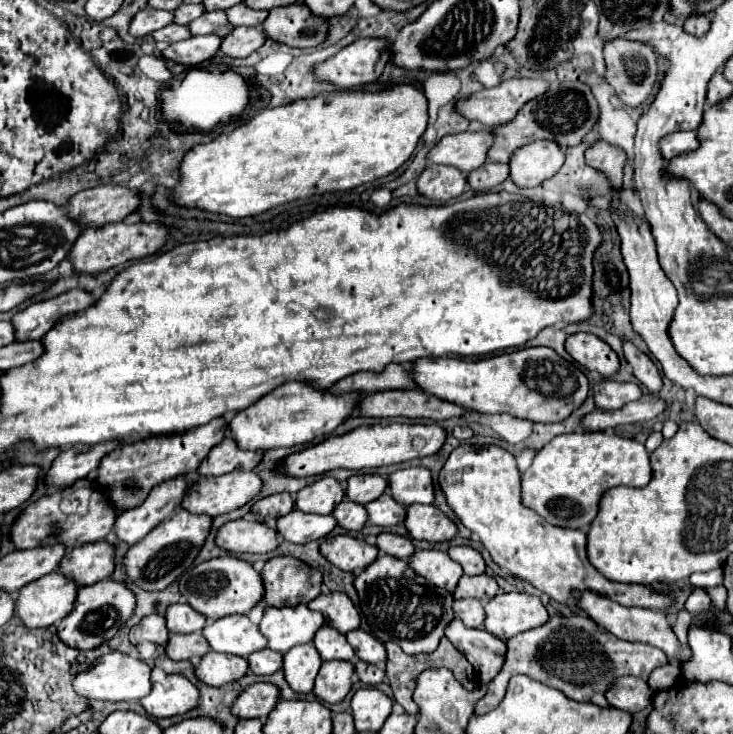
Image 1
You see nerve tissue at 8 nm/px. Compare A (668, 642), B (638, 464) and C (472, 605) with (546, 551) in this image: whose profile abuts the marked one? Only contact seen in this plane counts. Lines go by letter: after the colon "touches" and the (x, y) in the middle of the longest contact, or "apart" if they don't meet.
A: touches (611, 599)
B: touches (533, 510)
C: apart

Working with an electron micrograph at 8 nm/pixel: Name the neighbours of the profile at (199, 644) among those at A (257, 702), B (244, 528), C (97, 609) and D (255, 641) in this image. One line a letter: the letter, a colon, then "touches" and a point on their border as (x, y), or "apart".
A: apart
B: apart
C: apart
D: touches (205, 639)

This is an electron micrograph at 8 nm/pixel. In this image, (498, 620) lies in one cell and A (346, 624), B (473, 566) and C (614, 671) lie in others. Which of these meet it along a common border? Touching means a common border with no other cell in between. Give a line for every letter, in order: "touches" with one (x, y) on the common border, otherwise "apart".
A: apart
B: apart
C: touches (530, 628)

